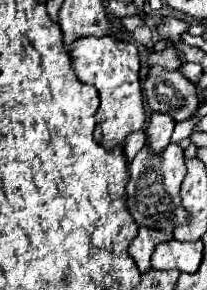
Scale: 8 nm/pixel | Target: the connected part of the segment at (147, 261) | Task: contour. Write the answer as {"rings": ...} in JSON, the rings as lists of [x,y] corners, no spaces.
{"rings":[[[139,228],[137,238],[133,240],[133,244],[129,246],[129,254],[135,260],[137,268],[141,274],[151,270],[151,254],[155,250],[157,244],[161,244],[163,240],[171,240],[173,236],[167,236],[167,232],[161,230],[151,230],[151,228]]]}

